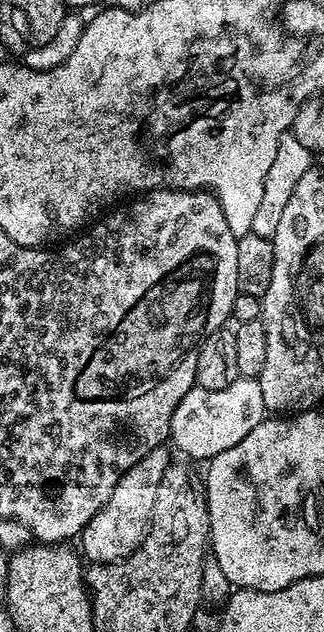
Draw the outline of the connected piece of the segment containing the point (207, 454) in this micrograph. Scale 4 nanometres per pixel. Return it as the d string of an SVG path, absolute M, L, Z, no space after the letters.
M239 377L228 385L228 389L204 389L195 385L180 405L176 405L176 413L172 413L169 442L186 455L209 461L216 457L216 453L240 445L240 441L244 441L244 437L248 437L248 433L252 433L267 415L264 393L260 393L257 379Z

